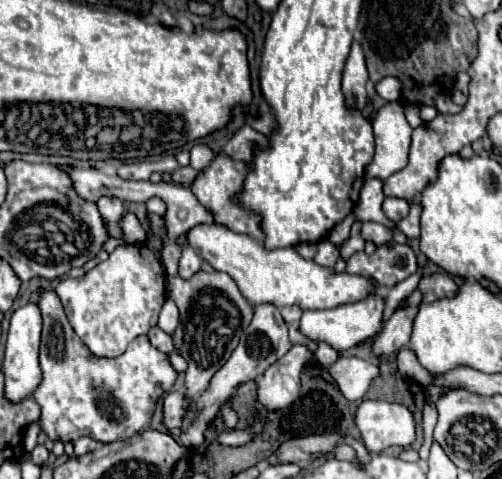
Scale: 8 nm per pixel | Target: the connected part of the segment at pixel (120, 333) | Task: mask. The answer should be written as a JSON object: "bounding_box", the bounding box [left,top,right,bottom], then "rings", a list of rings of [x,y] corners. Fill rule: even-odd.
{"bounding_box":[55,243,166,359],"rings":[[[122,243],[84,277],[62,277],[55,292],[62,299],[70,325],[92,357],[112,359],[120,357],[132,339],[146,335],[156,325],[158,311],[166,299],[166,271],[146,243]]]}

